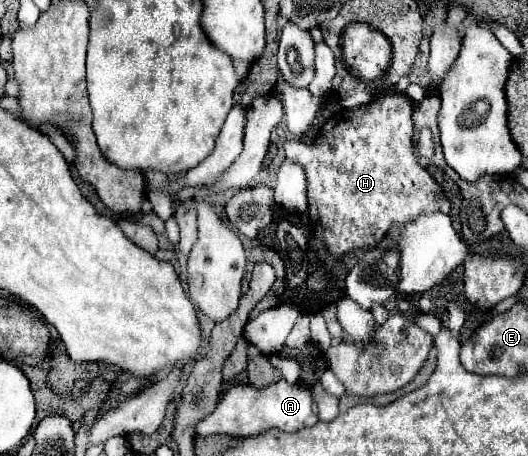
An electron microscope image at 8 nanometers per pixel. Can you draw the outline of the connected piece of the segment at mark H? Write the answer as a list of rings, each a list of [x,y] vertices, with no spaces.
[[[383,88],[369,104],[335,112],[319,130],[315,142],[305,146],[303,142],[285,140],[285,154],[289,160],[303,166],[307,176],[309,220],[313,232],[325,242],[331,256],[341,256],[359,248],[373,248],[379,244],[389,228],[405,226],[425,212],[439,212],[439,198],[443,188],[431,178],[431,174],[419,166],[413,152],[413,104],[405,94]]]

